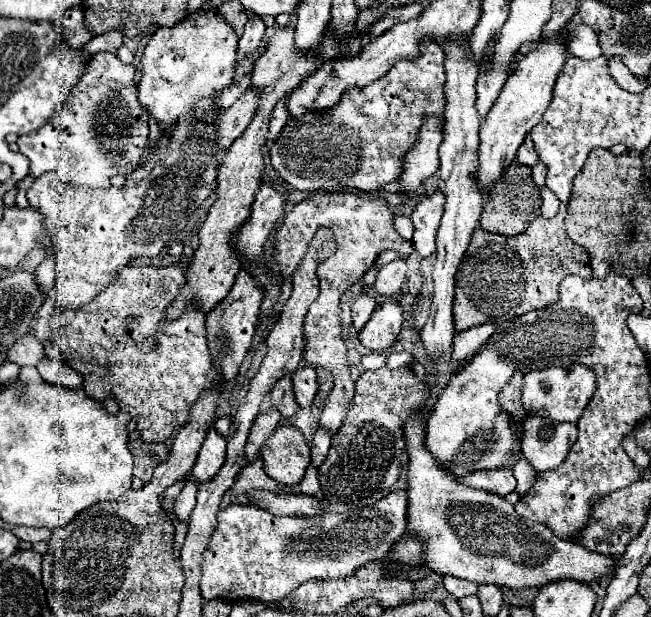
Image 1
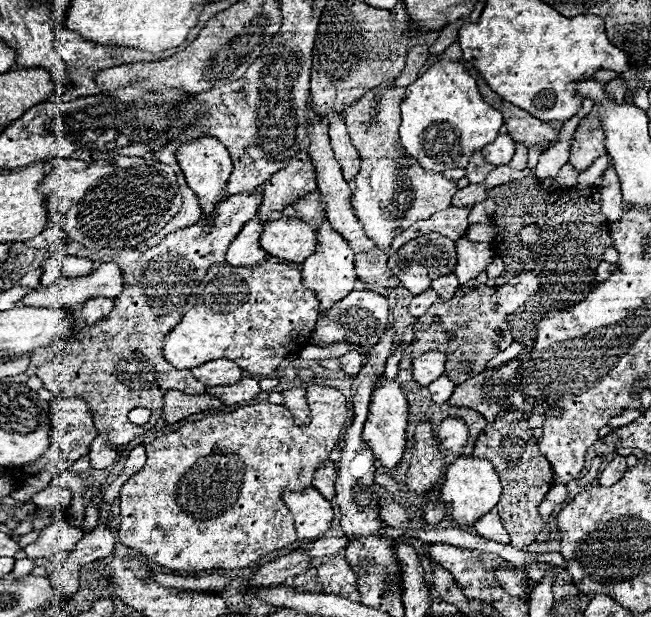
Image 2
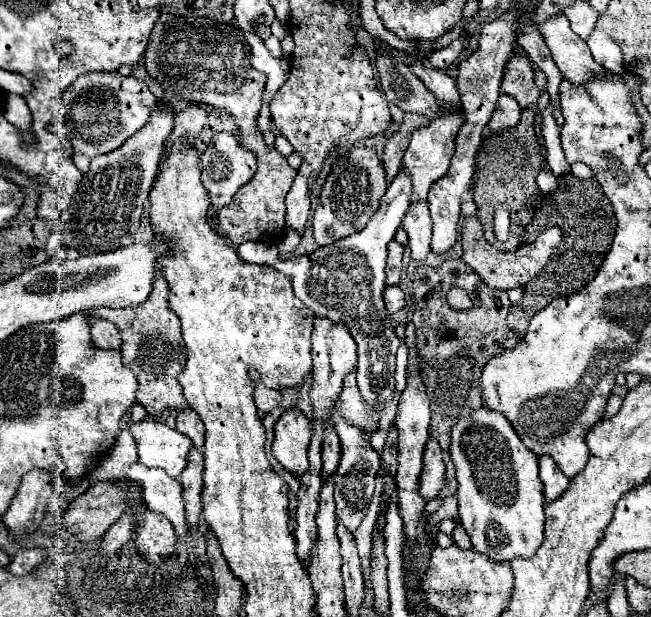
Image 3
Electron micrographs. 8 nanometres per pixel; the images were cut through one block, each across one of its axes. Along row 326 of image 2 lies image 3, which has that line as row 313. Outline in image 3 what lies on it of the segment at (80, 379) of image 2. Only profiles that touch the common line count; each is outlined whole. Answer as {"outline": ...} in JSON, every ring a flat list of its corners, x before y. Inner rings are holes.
{"outline":[[164,276,156,278,156,284,152,284,152,292,144,304,138,304,136,308,122,308,122,310,112,310,112,308,96,308,92,312,86,312,86,316,96,316,110,320,116,324,116,328,122,334,122,364,128,366,136,380,138,380,138,392,136,392,136,402,144,406,148,416,156,418,160,416,166,408,172,410,188,410,188,402,184,400,182,388,178,384,178,374,184,368,186,352,184,352,184,342,182,342,182,332,180,332,180,320,168,306,168,284]]}

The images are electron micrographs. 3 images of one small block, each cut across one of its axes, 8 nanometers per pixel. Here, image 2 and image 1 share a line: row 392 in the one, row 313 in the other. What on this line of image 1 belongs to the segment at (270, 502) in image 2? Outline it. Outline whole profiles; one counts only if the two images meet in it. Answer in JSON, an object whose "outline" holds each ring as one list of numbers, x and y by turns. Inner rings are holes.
{"outline":[[332,192,332,194,316,194,300,204,296,204,286,216,282,226,276,232,276,244,274,244,274,258,268,264,270,274,278,284,284,284,292,280,296,268,306,256,308,244,314,238,316,230,320,226,326,226,334,232,336,238,336,252,318,264,316,276,320,280,320,296,316,298,314,306,310,306,306,320,304,320,304,346,303,357,306,365,316,364,320,368,326,368,334,374,334,390,328,396,328,404,324,406,320,414,320,426,332,428,332,434,340,428,340,422,348,414,348,404,352,400,354,382,350,378,348,368,348,348,342,338,342,320,340,320,340,298,346,290,350,290,356,282,362,280,366,270,374,264,380,252,394,250,400,256,410,256,414,250,412,242,404,240,396,228,394,228,394,214,388,210,386,202,370,202,370,196,366,194,348,194,348,192]]}

